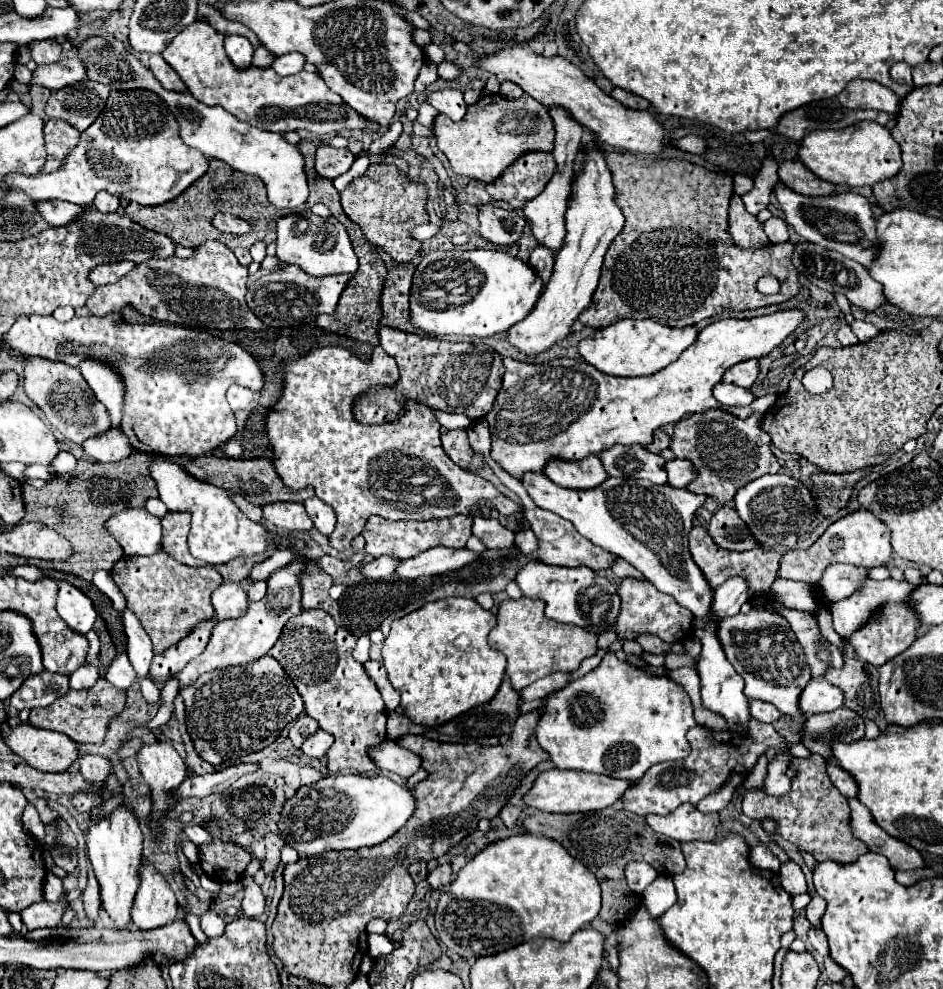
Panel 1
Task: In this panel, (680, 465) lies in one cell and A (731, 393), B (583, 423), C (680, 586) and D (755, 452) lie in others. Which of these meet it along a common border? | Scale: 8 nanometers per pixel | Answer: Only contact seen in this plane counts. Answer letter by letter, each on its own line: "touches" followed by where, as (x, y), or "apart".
A: apart
B: apart
C: touches (676, 486)
D: touches (691, 464)

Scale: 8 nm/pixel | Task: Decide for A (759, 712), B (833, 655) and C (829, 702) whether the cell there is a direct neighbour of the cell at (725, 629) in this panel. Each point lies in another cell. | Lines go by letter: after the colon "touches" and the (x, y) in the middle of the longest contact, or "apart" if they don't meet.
A: touches (768, 702)
B: touches (797, 639)
C: touches (799, 697)

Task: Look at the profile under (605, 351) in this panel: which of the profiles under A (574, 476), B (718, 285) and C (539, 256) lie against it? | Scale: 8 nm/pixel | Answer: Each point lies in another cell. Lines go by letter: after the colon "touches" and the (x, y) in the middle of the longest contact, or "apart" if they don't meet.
A: apart
B: touches (646, 318)
C: apart

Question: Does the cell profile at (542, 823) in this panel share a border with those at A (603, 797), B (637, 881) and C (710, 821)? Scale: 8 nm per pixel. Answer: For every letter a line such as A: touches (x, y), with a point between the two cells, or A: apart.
A: touches (571, 812)
B: touches (625, 875)
C: touches (661, 833)

